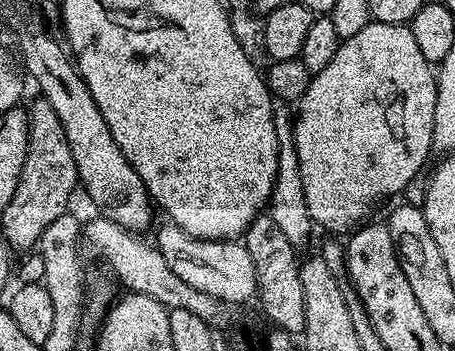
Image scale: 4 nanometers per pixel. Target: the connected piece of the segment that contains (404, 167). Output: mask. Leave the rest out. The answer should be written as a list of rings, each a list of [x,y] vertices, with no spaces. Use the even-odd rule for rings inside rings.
[[[371,20],[367,26],[364,28],[360,28],[360,32],[356,32],[356,36],[352,36],[351,38],[341,39],[338,43],[338,51],[336,52],[336,56],[332,56],[331,62],[328,64],[328,68],[324,68],[320,71],[319,74],[313,75],[311,77],[310,83],[307,86],[307,90],[304,92],[302,98],[297,100],[296,107],[298,107],[298,114],[296,110],[296,117],[292,122],[292,133],[294,135],[294,147],[296,148],[296,156],[298,157],[298,167],[300,168],[300,184],[304,188],[304,200],[306,201],[306,207],[308,208],[308,212],[310,213],[310,221],[313,223],[315,227],[323,226],[326,230],[331,230],[331,235],[334,236],[346,236],[351,232],[358,229],[359,226],[369,223],[371,221],[370,218],[374,214],[374,209],[377,208],[378,205],[381,204],[385,198],[390,198],[393,194],[398,194],[407,189],[415,181],[414,178],[417,176],[418,172],[421,170],[422,165],[426,162],[426,157],[429,154],[432,154],[432,147],[434,145],[434,121],[436,120],[436,96],[438,95],[438,79],[436,77],[435,67],[426,59],[424,56],[424,52],[420,52],[420,44],[416,44],[416,36],[412,36],[412,32],[410,31],[409,25],[401,26],[400,24],[384,24],[383,22],[376,22]]]

